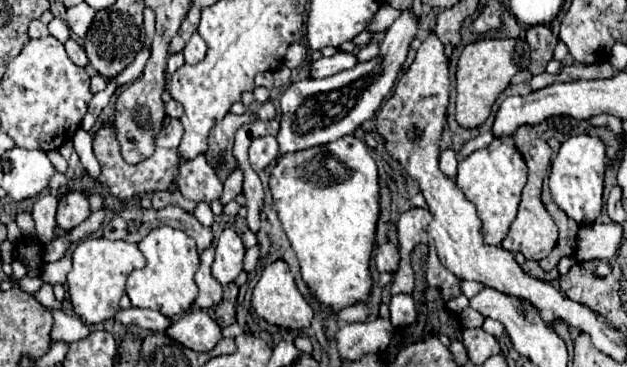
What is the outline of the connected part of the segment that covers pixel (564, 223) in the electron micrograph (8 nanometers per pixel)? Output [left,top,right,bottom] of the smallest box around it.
[539,177,579,270]

